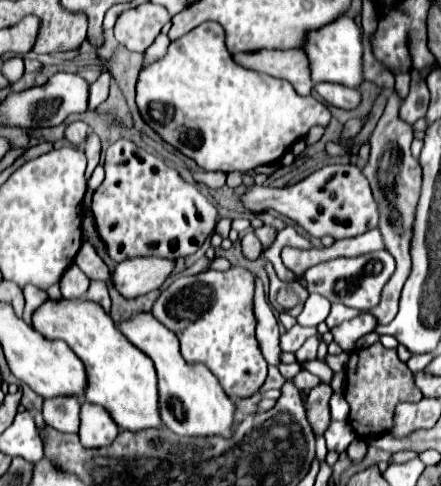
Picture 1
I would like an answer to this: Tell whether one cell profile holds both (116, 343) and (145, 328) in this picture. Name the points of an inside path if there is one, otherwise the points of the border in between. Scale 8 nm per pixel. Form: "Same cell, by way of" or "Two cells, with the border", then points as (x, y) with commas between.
Two cells, with the border (117, 325), (120, 332), (154, 363), (157, 374), (159, 411)

